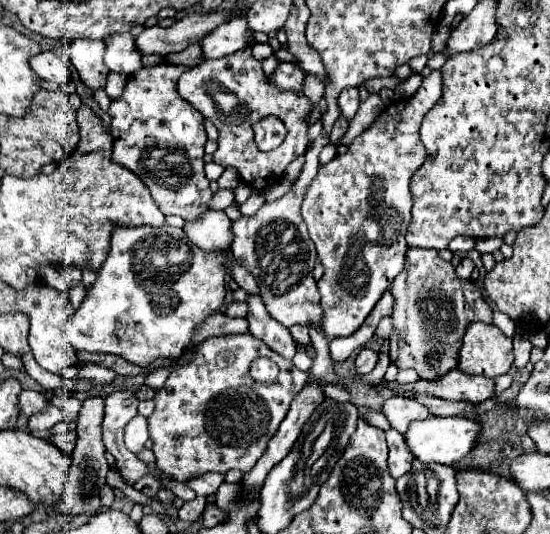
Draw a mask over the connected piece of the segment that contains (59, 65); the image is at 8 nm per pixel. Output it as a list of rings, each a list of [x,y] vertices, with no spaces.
[[[55,52],[37,54],[37,58],[31,58],[31,68],[35,70],[35,74],[41,80],[51,80],[51,82],[57,82],[57,84],[65,84],[71,76],[69,66]]]

